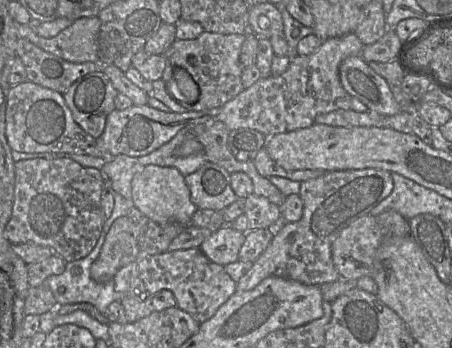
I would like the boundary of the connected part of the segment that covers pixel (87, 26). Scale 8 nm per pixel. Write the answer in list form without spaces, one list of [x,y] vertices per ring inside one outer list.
[[[81,17],[52,38],[39,36],[25,24],[17,25],[19,37],[26,38],[46,52],[73,63],[99,62],[100,20]]]

